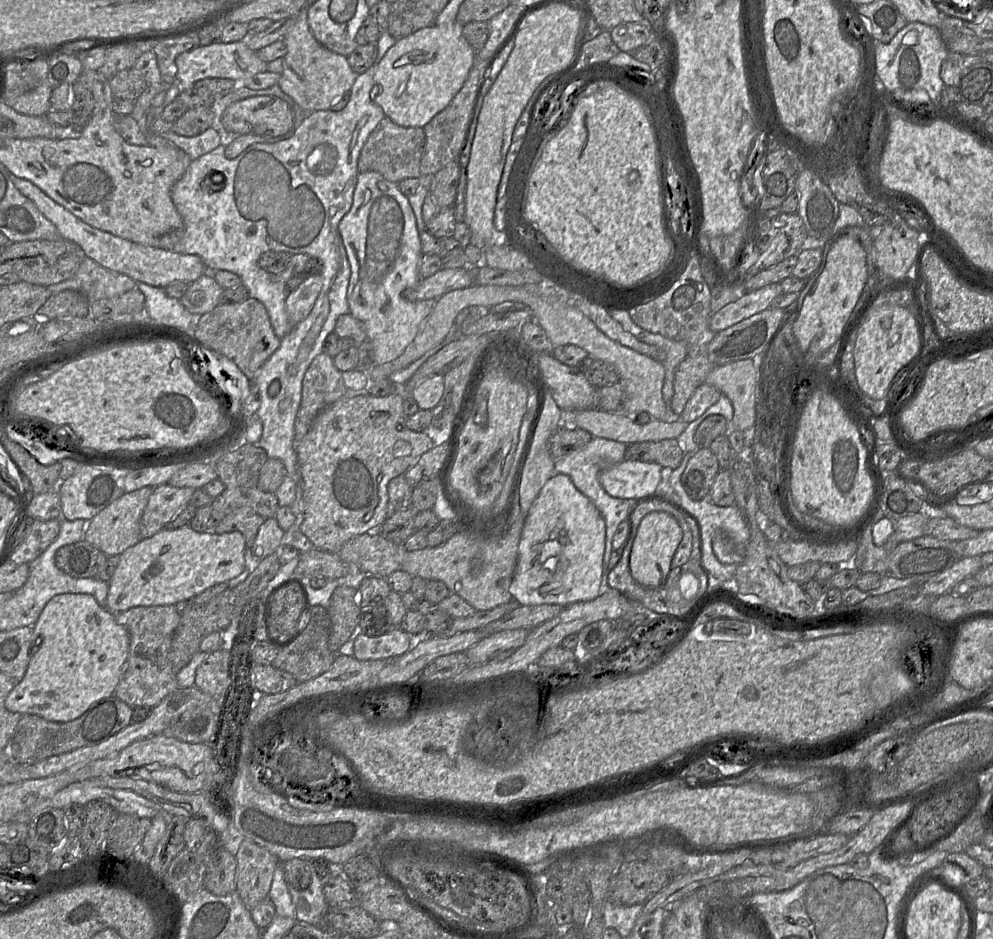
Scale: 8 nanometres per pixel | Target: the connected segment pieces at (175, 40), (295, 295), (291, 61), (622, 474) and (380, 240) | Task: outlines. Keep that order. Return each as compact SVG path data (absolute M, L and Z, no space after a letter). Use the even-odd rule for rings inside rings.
M194 31L183 35L161 38L154 42L152 50L156 53L158 67L164 83L171 84L176 80L177 56L198 46L201 46L201 44Z
M320 274L308 276L285 300L287 316L292 326L304 320L311 312L322 288Z
M306 8L294 16L283 39L287 52L282 58L284 66L278 85L306 115L330 109L335 100L351 90L357 74L346 56L327 49L317 41L308 24Z
M625 459L604 469L599 481L609 495L634 499L639 505L660 498L662 493L656 490L662 480L662 469L661 465L654 462Z
M367 171L358 175L351 208L340 220L338 230L351 269L347 290L349 314L365 327L374 365L390 362L399 357L414 340L435 304L435 300L410 301L403 295L406 289L414 288L422 279L419 270L423 253L415 215L408 198L396 183L386 180L378 172Z

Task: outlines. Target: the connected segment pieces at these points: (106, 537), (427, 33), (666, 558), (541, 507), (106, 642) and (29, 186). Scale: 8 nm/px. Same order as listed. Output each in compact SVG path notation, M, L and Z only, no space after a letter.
M146 486L123 494L90 521L86 521L84 540L99 548L107 556L121 555L126 549L136 545L143 539L140 522L153 491L153 487Z
M456 20L435 23L397 39L387 50L374 73L378 86L374 101L386 117L402 127L423 128L450 104L467 79L476 52L465 40L462 29Z
M652 511L641 520L629 557L630 573L643 587L657 588L665 583L670 571L672 558L682 540L682 529L670 513Z
M561 473L552 476L538 493L524 521L516 569L509 587L512 599L522 606L557 604L566 607L598 597L604 569L605 533L605 520L600 511L575 487L570 477Z
M86 593L54 596L33 625L31 657L24 677L15 681L6 708L53 722L69 722L93 704L114 695L128 668L130 637L116 620L117 613Z
M11 174L11 179L15 187L54 224L62 239L77 244L84 251L86 257L93 259L105 268L125 274L136 282L144 282L161 288L175 281L192 283L205 273L210 272L196 255L180 254L173 250L146 246L95 228L56 203L29 180L13 174Z

